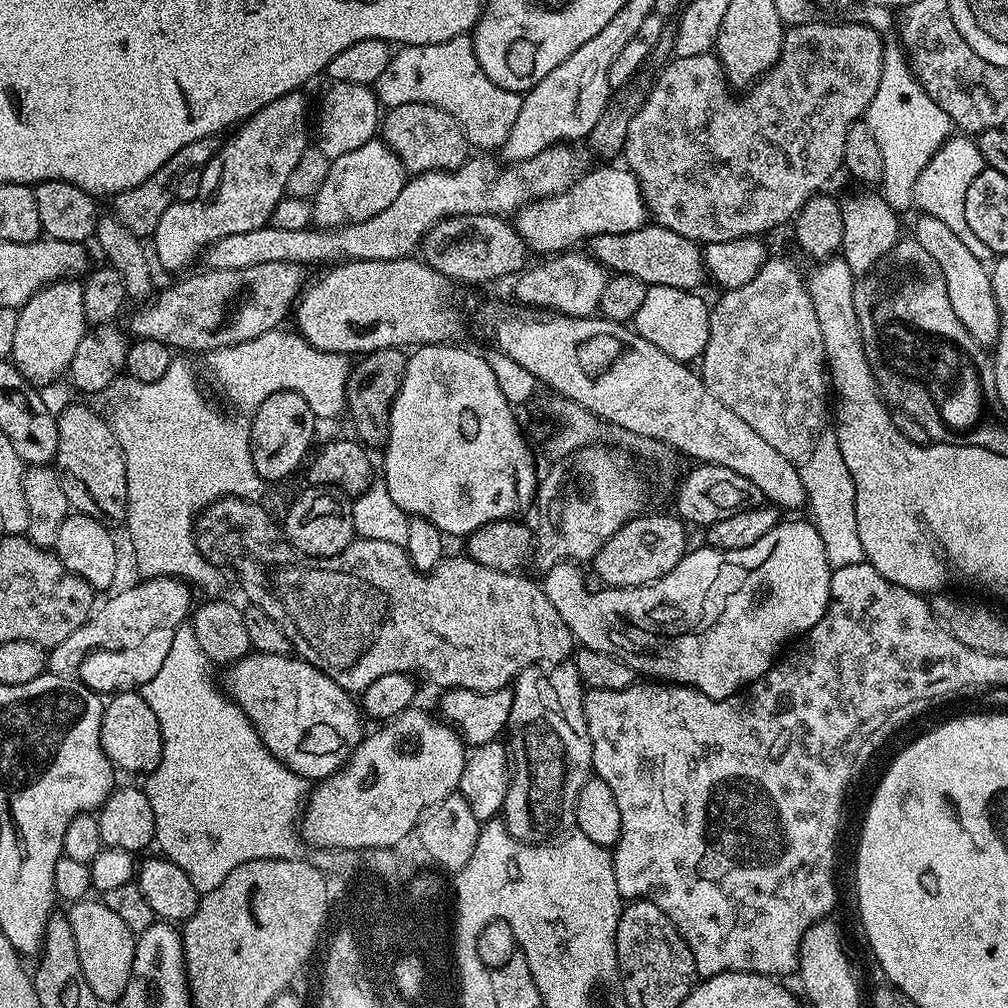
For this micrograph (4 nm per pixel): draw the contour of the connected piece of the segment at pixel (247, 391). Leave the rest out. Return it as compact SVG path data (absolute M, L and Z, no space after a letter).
M273 330L250 342L232 344L211 353L210 360L216 363L216 376L224 383L228 400L240 412L251 414L270 394L297 392L306 398L310 410L324 422L332 422L346 408L350 360L342 352L323 352L304 339L299 331Z

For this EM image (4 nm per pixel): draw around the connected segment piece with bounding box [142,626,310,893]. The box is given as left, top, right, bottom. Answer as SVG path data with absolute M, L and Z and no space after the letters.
M181 626L174 634L174 642L170 642L170 654L166 654L166 662L162 662L162 670L150 678L150 682L142 685L142 695L146 706L154 710L154 718L158 718L158 726L162 736L162 752L160 761L154 771L147 773L146 791L150 798L150 810L154 810L154 822L156 823L155 847L170 863L177 864L189 876L190 882L201 893L214 890L234 870L234 866L242 866L251 860L290 860L297 855L296 836L298 840L298 821L302 816L302 805L309 795L310 788L303 776L292 772L281 760L274 758L270 750L262 742L262 738L256 733L256 728L248 720L248 715L238 707L223 691L216 689L212 676L208 673L210 661L202 654L202 646L198 646L198 638L194 638L191 627Z

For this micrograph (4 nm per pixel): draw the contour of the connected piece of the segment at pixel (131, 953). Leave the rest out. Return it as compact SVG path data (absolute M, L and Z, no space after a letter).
M85 898L77 900L67 909L70 930L74 930L74 946L78 950L78 962L82 962L82 974L86 974L86 982L90 982L90 990L105 1005L115 1005L126 990L126 982L132 977L132 967L136 957L137 937L99 899Z

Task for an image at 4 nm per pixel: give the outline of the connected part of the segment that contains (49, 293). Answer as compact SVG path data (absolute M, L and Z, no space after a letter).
M65 278L59 282L47 284L45 288L35 292L19 309L14 350L10 359L18 371L27 378L29 384L33 386L48 384L51 380L56 380L59 376L63 377L67 373L70 362L74 358L74 350L78 350L78 342L82 342L86 331L86 321L82 310L83 290L83 283L72 278Z

